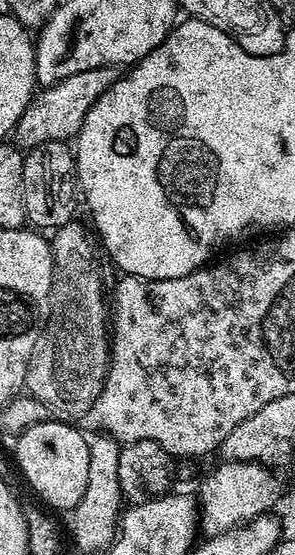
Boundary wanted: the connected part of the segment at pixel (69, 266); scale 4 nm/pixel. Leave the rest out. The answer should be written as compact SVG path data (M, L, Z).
M80 222L64 224L49 239L52 248L50 316L30 357L24 387L29 397L45 406L58 420L81 420L85 416L104 388L106 368L110 365L108 304L102 300L99 251L91 231L86 231Z

